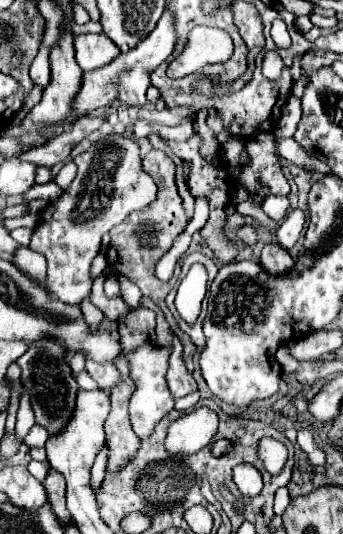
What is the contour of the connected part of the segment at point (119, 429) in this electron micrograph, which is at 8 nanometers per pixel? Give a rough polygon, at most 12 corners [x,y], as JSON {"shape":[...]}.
{"shape":[[128,362],[116,368],[124,382],[110,390],[104,424],[110,448],[106,470],[120,470],[136,454],[140,438],[128,420],[134,382]]}

